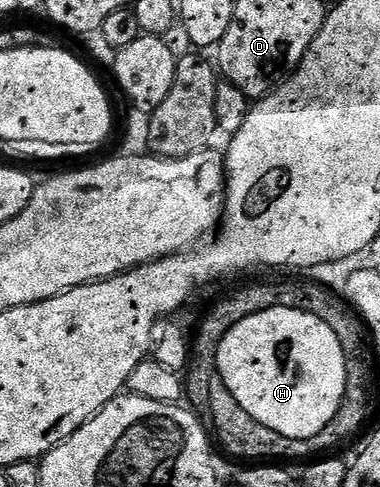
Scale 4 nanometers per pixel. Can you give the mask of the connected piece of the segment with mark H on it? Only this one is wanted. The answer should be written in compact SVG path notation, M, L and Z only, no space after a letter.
M269 308L260 314L252 314L222 339L217 341L218 372L217 379L224 382L224 386L248 410L260 426L268 426L268 430L276 430L283 441L307 440L320 434L336 418L342 405L342 399L348 387L346 381L346 363L348 357L342 348L342 340L316 314L306 312L303 308Z

